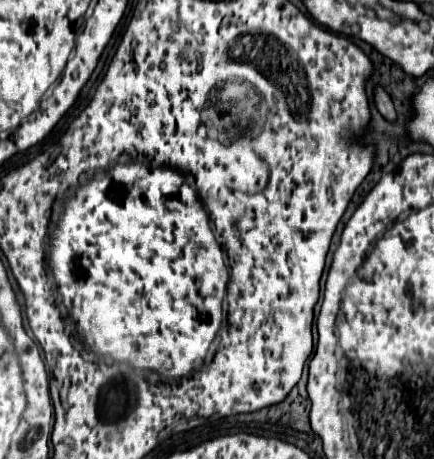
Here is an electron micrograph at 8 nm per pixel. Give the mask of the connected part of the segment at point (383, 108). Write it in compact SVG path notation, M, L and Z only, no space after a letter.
M377 86L377 90L375 90L375 104L377 104L377 110L381 112L381 116L383 116L385 120L389 120L389 122L395 122L395 120L397 120L393 102L391 102L391 98L383 92L381 86Z

